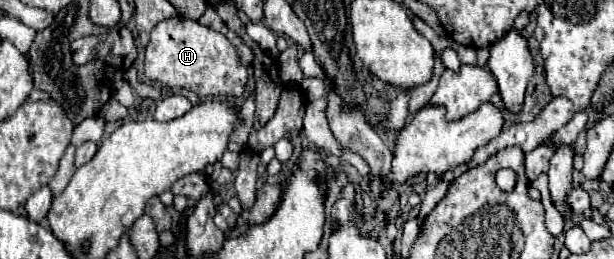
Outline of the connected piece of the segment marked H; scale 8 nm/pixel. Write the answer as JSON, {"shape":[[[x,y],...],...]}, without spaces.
{"shape":[[[171,17],[157,23],[145,49],[145,75],[167,87],[183,87],[201,97],[241,97],[247,69],[239,63],[235,47],[223,33],[199,25],[189,17]]]}

